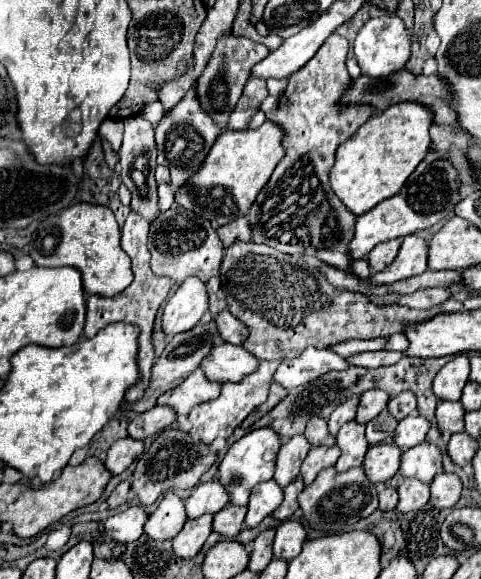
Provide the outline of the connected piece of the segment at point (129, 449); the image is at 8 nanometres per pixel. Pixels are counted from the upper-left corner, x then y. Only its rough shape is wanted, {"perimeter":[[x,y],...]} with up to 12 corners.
{"perimeter":[[116,440],[104,468],[122,474],[142,454],[144,442]]}

